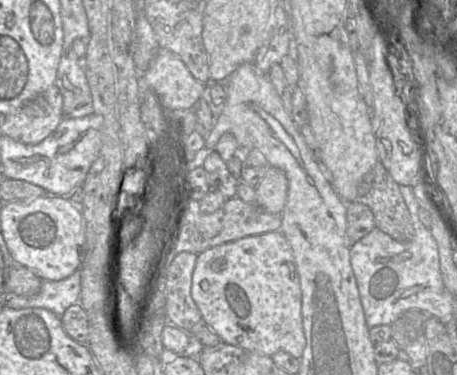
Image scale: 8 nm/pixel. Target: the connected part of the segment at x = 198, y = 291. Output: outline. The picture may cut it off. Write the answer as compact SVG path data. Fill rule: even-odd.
M280 230L247 236L199 253L191 295L202 319L221 341L266 356L276 352L302 356L306 338L300 279L292 249Z

